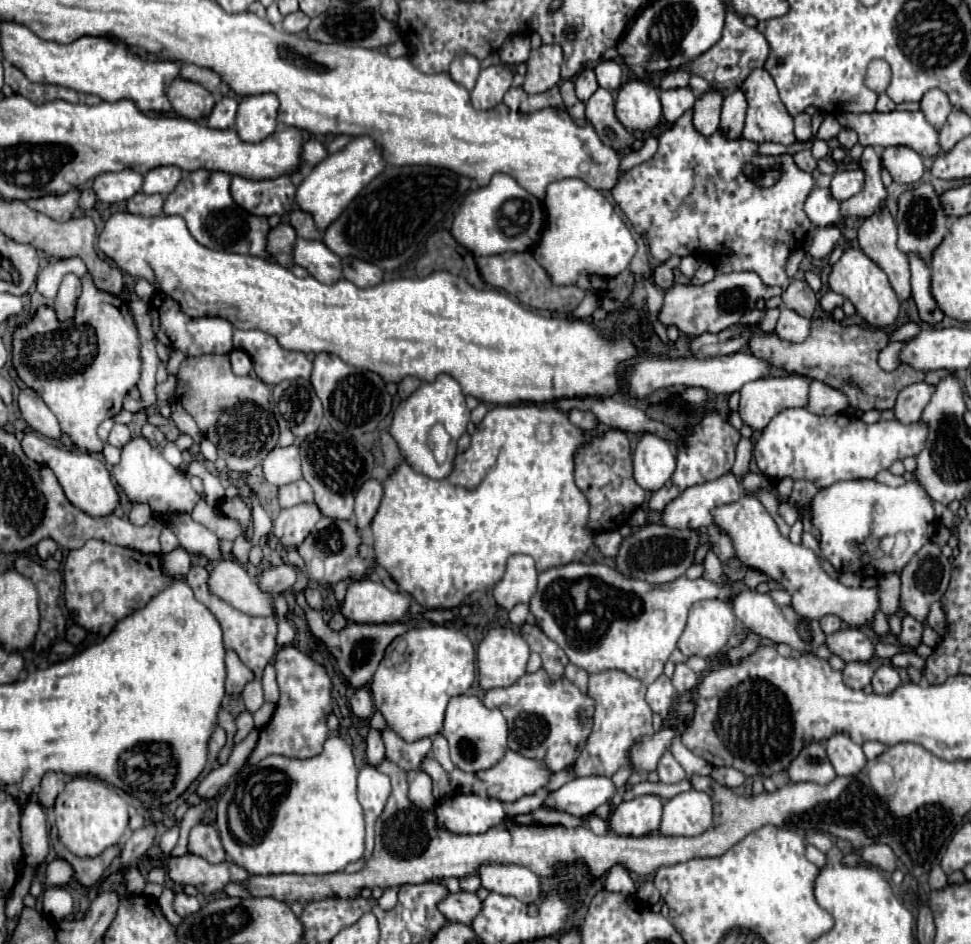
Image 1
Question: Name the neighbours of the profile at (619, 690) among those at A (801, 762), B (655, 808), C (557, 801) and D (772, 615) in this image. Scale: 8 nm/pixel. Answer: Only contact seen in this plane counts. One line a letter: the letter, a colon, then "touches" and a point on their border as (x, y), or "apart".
A: apart
B: apart
C: touches (593, 775)
D: apart

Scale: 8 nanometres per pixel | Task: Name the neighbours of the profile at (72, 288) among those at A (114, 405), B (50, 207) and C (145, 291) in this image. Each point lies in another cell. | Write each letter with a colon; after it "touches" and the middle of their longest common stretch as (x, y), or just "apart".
A: touches (75, 304)
B: apart
C: apart

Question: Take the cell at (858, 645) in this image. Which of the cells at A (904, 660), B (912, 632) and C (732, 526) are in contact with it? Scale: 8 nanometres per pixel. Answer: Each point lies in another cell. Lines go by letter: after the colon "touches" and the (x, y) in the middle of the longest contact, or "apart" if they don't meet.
A: apart
B: apart
C: touches (856, 627)

